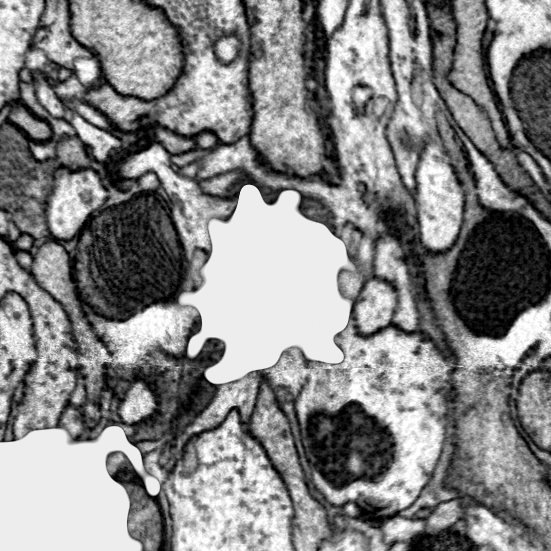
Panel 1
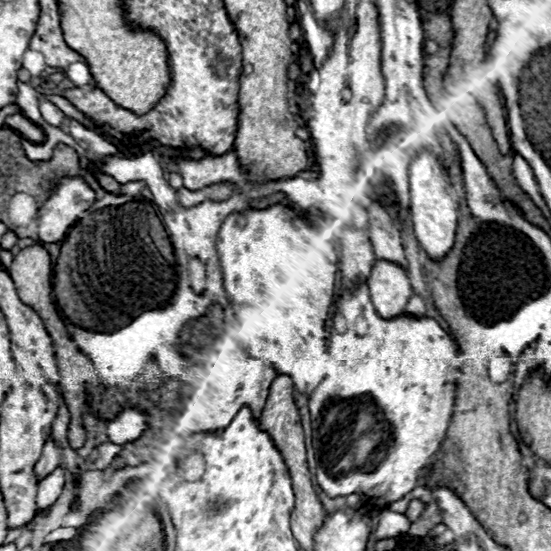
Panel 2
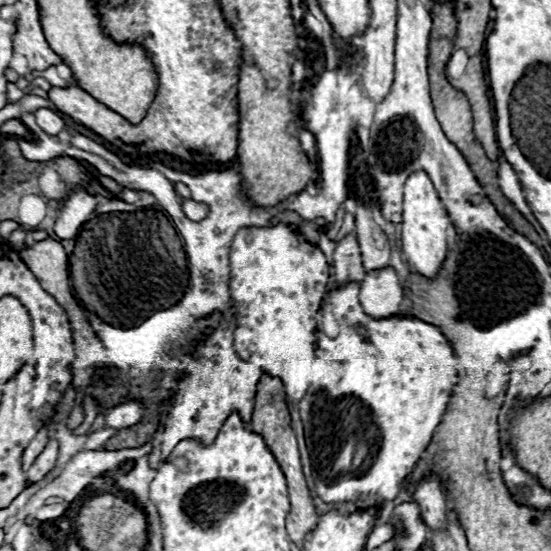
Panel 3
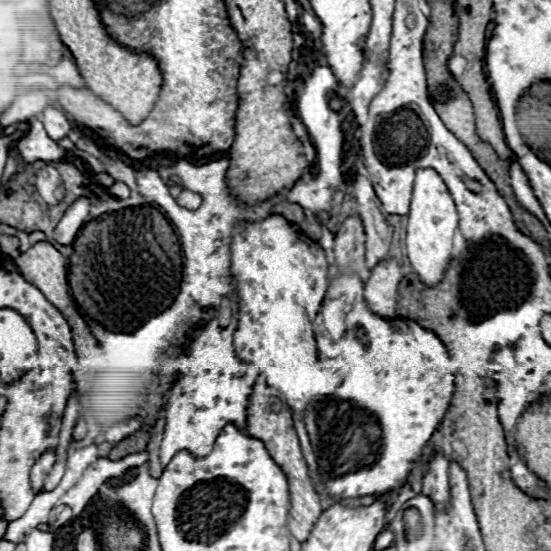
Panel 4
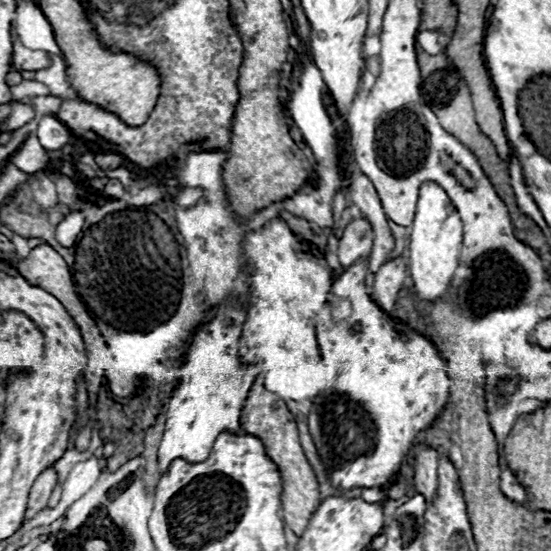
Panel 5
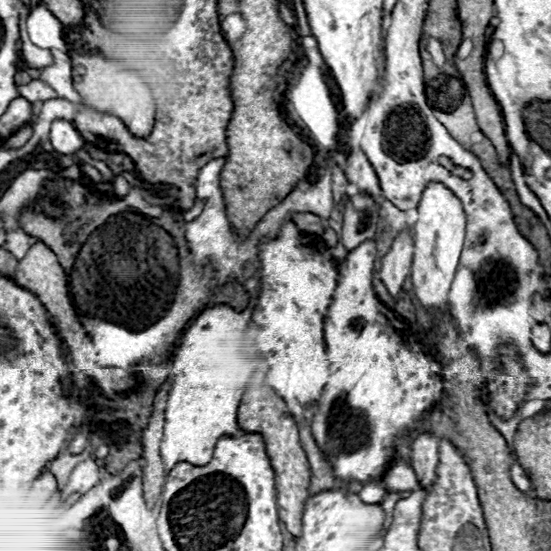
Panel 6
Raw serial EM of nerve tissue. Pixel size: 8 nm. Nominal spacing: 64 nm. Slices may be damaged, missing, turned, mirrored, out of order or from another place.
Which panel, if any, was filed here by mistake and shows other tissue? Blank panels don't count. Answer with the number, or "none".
none

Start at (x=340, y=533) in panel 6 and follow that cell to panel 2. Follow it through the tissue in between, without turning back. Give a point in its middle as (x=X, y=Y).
(x=339, y=546)

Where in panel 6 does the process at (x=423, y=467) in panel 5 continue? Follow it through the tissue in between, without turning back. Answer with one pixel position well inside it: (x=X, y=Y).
(x=425, y=449)

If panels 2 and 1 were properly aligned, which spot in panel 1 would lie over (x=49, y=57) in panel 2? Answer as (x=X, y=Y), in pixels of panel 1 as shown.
(x=52, y=54)

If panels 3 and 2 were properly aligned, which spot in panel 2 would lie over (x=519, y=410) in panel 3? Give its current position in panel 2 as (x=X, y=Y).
(x=529, y=403)

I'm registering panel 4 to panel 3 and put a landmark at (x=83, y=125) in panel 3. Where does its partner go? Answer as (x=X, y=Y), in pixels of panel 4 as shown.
(x=88, y=120)

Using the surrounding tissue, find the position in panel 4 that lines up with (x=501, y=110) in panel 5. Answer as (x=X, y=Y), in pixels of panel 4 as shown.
(x=500, y=121)

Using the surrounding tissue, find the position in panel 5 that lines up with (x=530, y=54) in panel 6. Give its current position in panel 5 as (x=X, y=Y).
(x=530, y=35)

